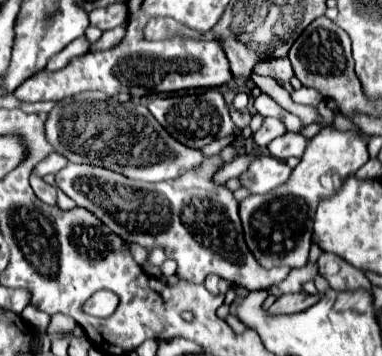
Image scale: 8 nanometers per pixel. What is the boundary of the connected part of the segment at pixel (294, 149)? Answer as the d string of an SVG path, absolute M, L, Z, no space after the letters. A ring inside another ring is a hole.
M285 133L283 137L271 141L267 149L273 157L285 161L289 157L301 157L305 153L305 147L307 147L307 137L299 133Z

